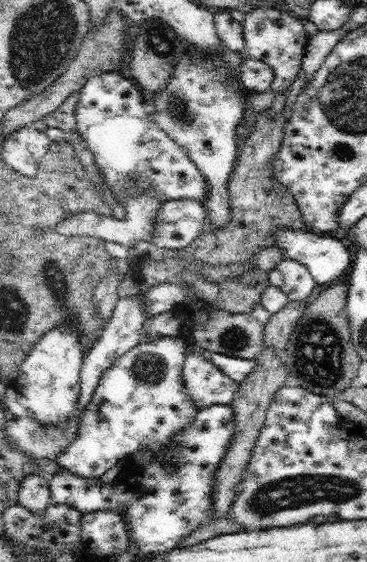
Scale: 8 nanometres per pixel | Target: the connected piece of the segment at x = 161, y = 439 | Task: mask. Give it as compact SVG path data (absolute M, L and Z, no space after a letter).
M165 336L164 338L157 338L152 342L140 342L135 347L132 347L125 355L117 358L117 361L113 363L109 369L106 369L101 375L101 379L93 391L93 397L89 401L89 405L85 405L85 411L81 411L80 416L80 427L79 432L74 441L58 456L56 460L57 464L61 468L68 469L72 471L75 475L81 475L85 478L101 478L102 475L109 471L109 469L115 467L119 461L128 461L131 456L141 449L147 448L153 454L154 459L157 459L159 464L163 466L169 466L168 469L173 471L175 467L178 466L178 453L174 451L174 438L183 432L186 428L189 428L193 421L196 421L197 415L199 413L199 406L191 400L191 397L185 394L183 390L183 374L181 374L181 369L183 369L183 363L185 361L185 341L177 336Z

